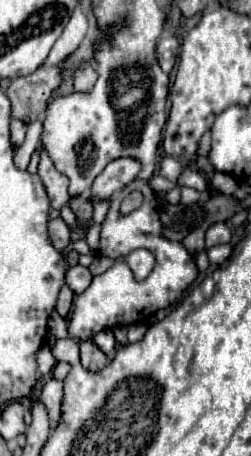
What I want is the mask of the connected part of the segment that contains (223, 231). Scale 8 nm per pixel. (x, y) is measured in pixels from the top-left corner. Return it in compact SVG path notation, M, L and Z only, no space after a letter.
M216 223L216 225L212 225L212 227L208 229L208 233L206 233L206 249L214 247L214 245L230 243L230 237L232 237L232 233L230 233L228 225L226 225L226 223Z

